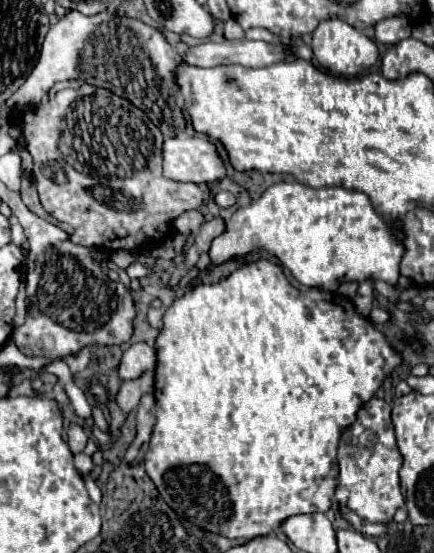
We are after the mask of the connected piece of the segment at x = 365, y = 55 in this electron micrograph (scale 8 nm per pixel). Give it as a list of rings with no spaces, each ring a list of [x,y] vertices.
[[[326,19],[316,27],[312,35],[312,51],[314,51],[314,59],[326,71],[330,71],[332,75],[342,75],[342,77],[360,75],[362,71],[366,71],[378,61],[376,43],[340,19]]]

